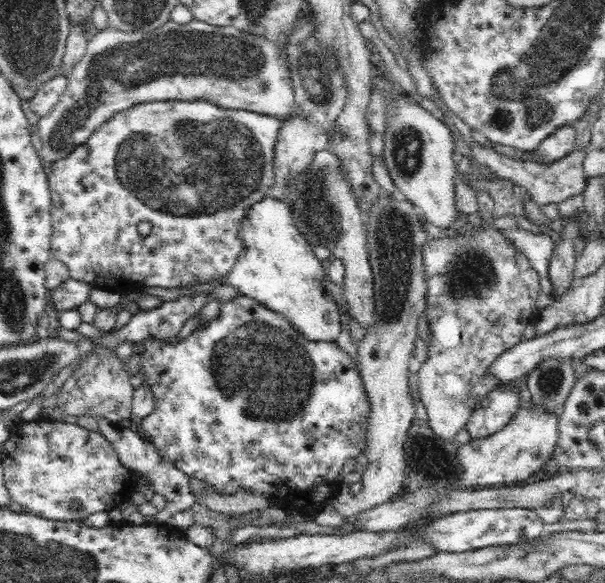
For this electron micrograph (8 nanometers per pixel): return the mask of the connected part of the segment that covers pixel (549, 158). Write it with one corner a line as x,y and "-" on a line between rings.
569,126
561,128
556,135
543,140
535,150
537,163
551,165
571,155
575,146
575,136
575,130

